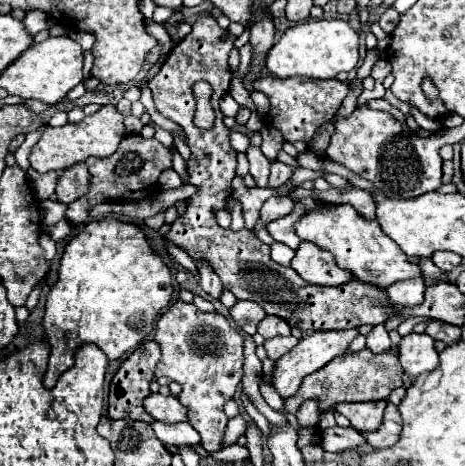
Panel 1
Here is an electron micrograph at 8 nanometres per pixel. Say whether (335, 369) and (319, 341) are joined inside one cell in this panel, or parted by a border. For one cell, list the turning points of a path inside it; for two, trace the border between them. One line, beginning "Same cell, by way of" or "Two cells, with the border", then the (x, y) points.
Two cells, with the border (284, 400), (296, 395), (306, 376), (313, 374), (316, 370), (320, 370), (330, 360), (333, 360), (336, 356), (342, 356), (342, 354), (348, 351)

